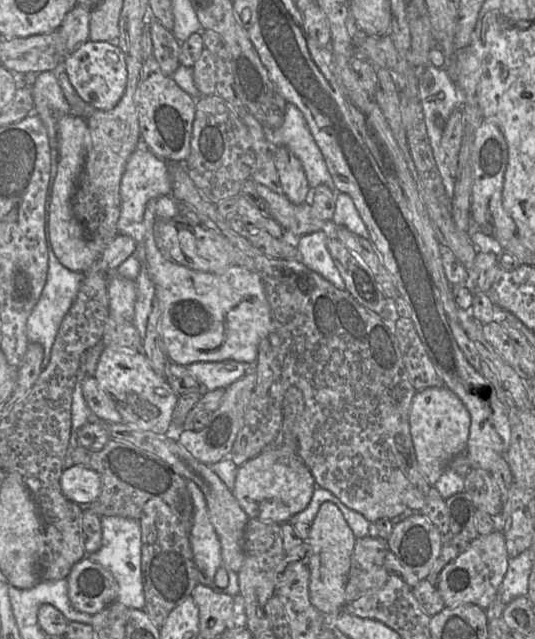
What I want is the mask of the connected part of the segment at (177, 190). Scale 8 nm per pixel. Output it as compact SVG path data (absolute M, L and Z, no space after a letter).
M170 163L169 174L172 182L171 196L176 201L184 203L191 208L206 228L217 231L225 238L231 248L234 264L257 273L261 278L271 309L272 323L267 338L275 352L276 358L276 380L269 389L269 395L282 404L285 391L289 387L297 387L303 393L305 409L302 412L301 425L296 428L296 454L309 469L316 486L331 492L346 507L362 514L371 523L380 519L392 519L406 510L420 511L426 504L431 485L419 470L415 448L410 433L410 408L417 390L409 381L399 348L399 343L393 331L388 327L381 316L360 305L346 290L342 291L337 289L332 283L318 273L309 269L301 261L270 258L259 249L252 246L248 241L246 234L238 234L233 231L228 225L226 218L219 214L216 204L210 202L196 189L183 163Z

